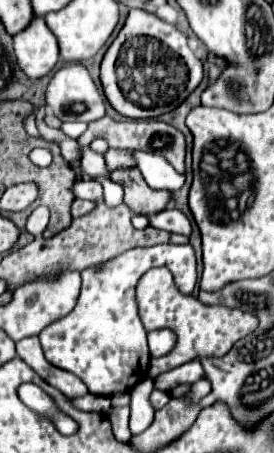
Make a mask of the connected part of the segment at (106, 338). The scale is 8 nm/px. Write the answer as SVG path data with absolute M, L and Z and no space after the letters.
M190 244L134 248L112 258L100 270L84 270L82 292L76 308L62 320L44 328L38 336L46 360L56 368L76 374L88 386L90 394L110 396L120 388L134 388L146 376L150 364L146 328L138 316L134 288L146 270L158 266L166 266L172 272L176 287L182 294L192 294L198 274L195 251Z

